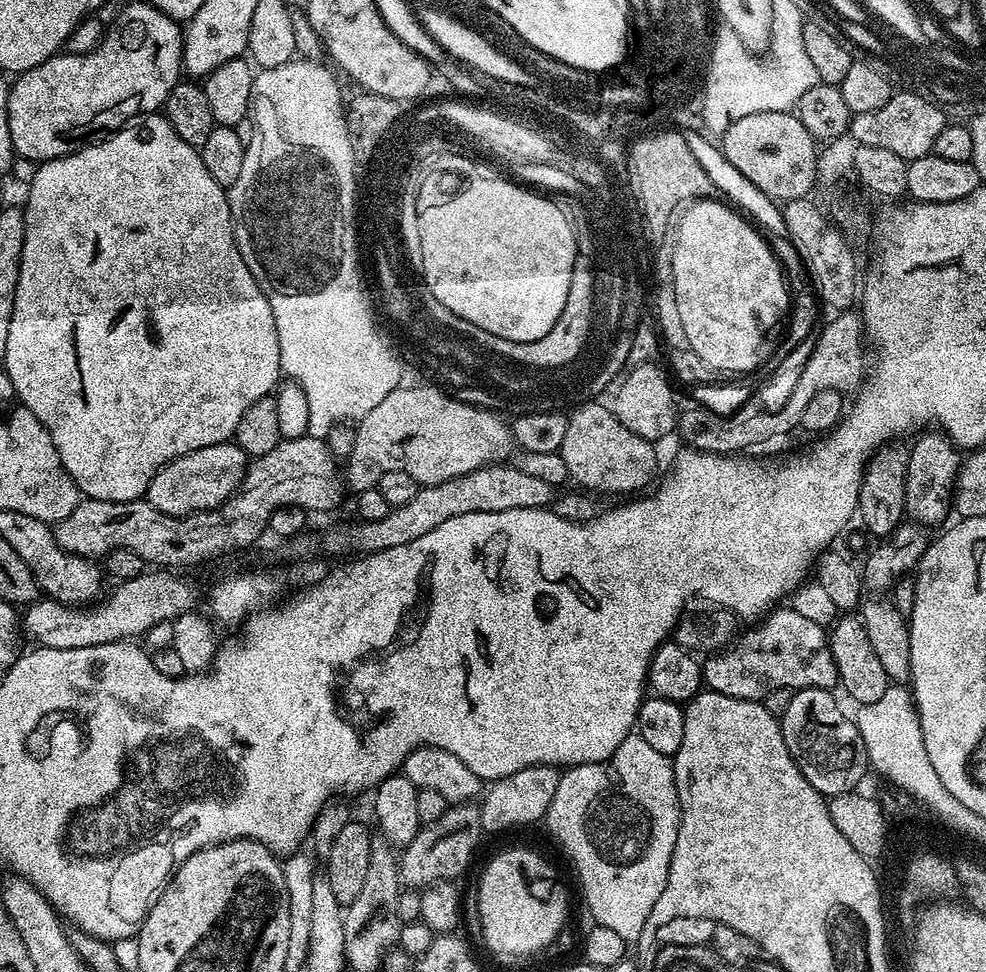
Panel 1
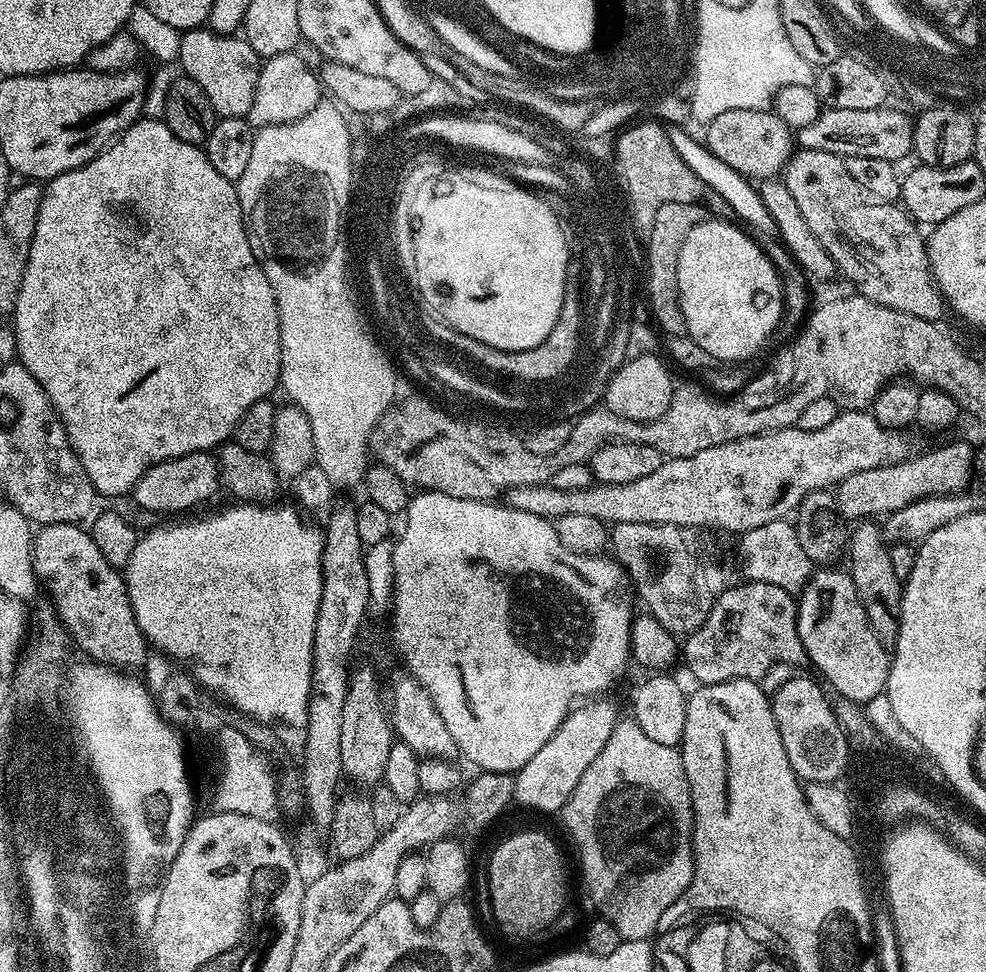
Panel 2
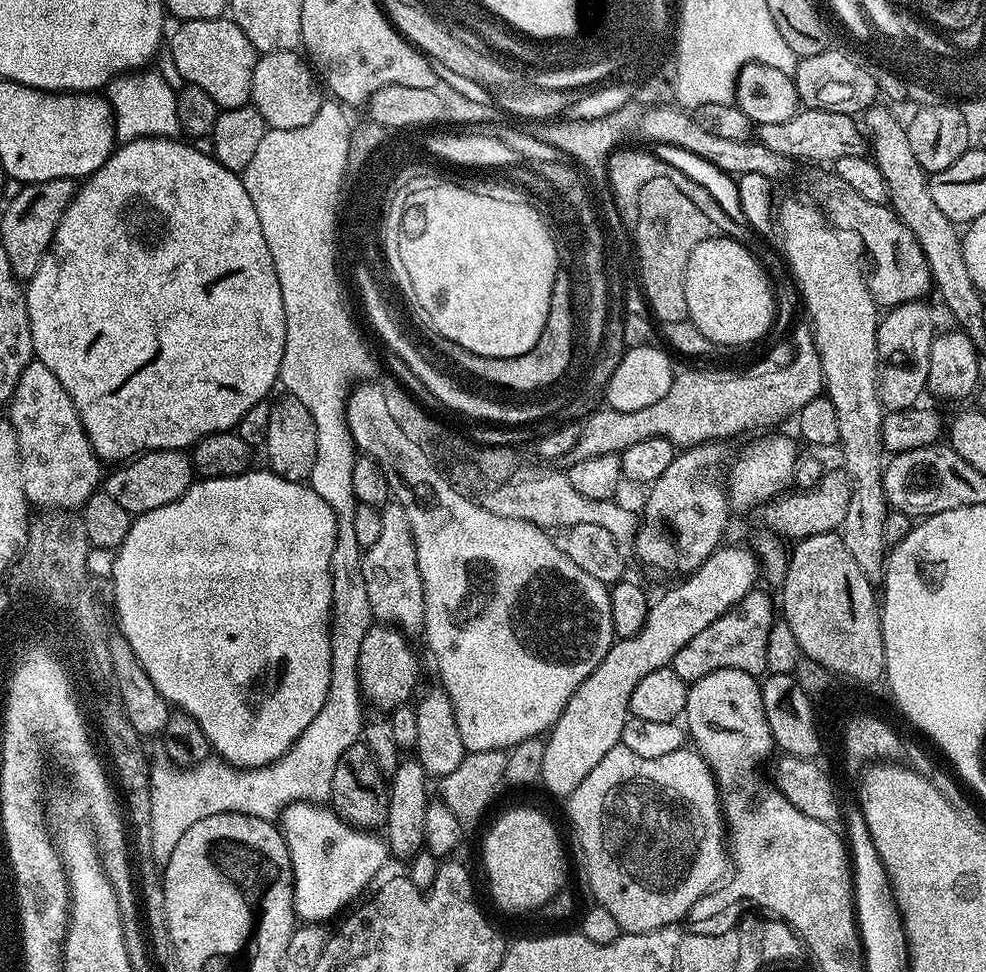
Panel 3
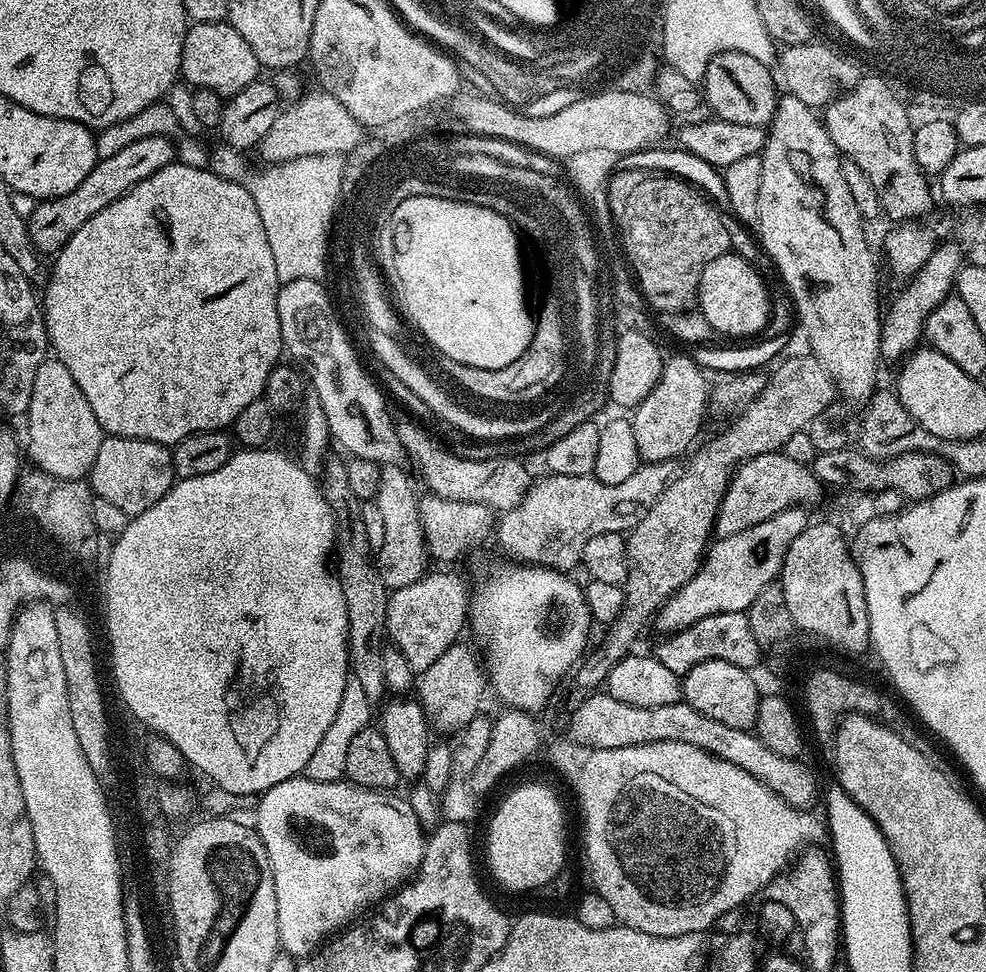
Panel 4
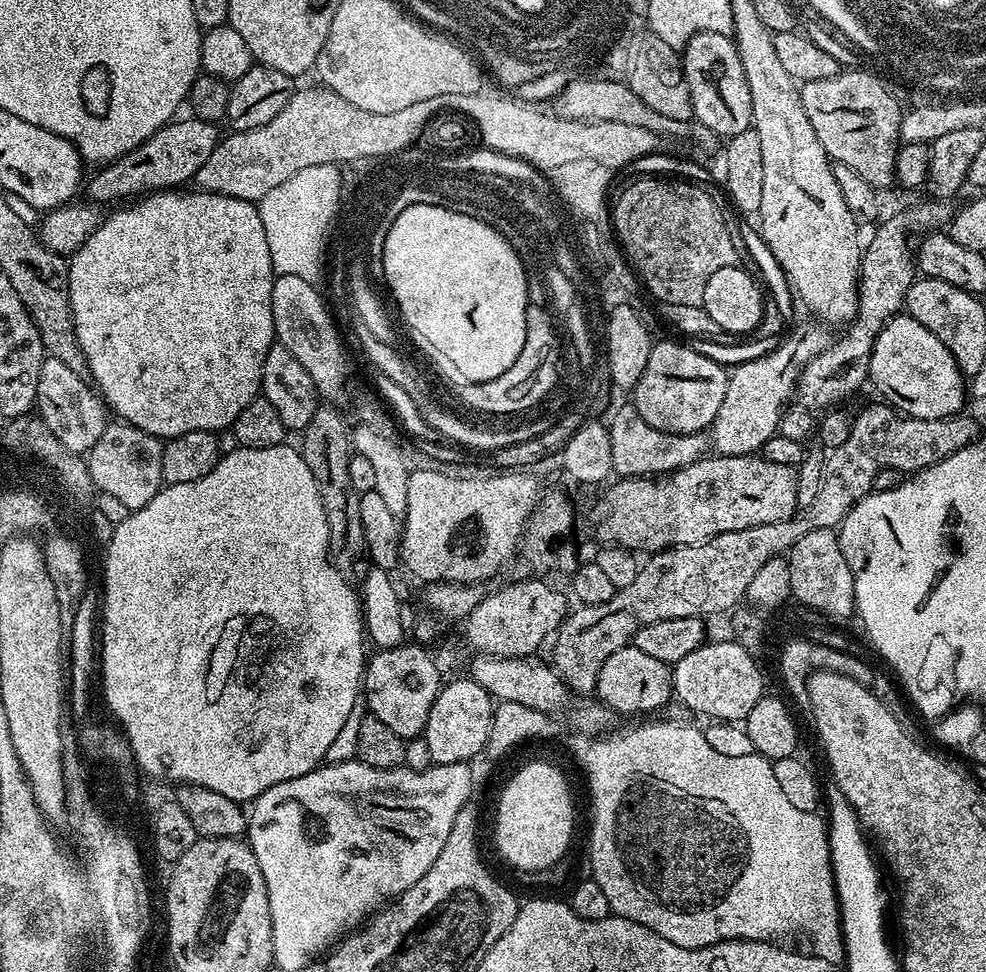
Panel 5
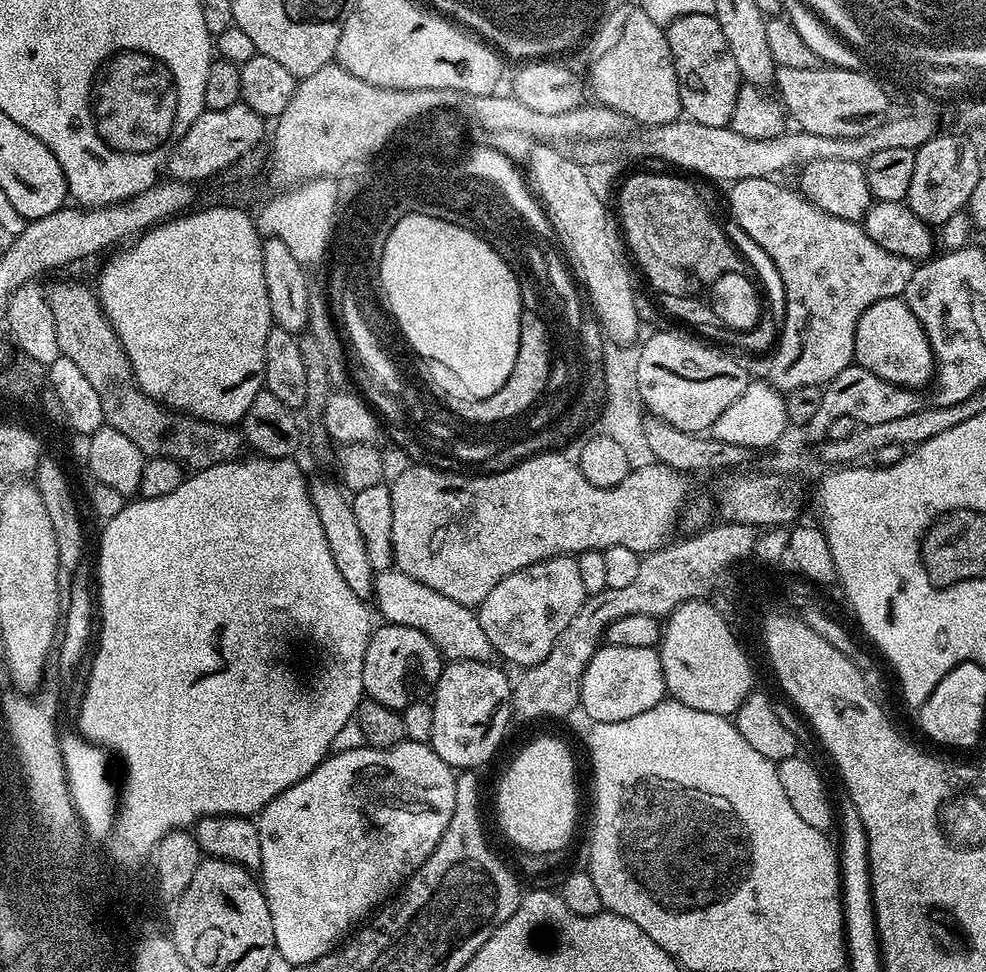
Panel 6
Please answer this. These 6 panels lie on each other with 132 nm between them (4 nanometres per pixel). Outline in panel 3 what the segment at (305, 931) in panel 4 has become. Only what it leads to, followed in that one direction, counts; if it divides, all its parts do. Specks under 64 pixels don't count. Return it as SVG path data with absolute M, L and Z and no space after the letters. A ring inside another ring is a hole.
M296 802L285 806L278 824L291 858L293 892L297 917L305 923L325 923L358 897L390 858L387 843L371 831L346 823L329 807L319 803Z

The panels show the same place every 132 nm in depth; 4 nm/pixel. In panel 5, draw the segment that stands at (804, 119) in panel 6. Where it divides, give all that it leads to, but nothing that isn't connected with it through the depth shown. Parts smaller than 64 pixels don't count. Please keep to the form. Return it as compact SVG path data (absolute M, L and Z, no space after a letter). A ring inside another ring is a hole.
M844 70L835 78L800 84L799 89L806 118L810 118L810 126L814 126L814 134L818 134L818 142L822 142L829 159L850 166L877 188L883 184L891 185L895 179L897 150L902 143L902 121L900 122L902 104L891 95L885 81L876 79L868 70L863 72Z

